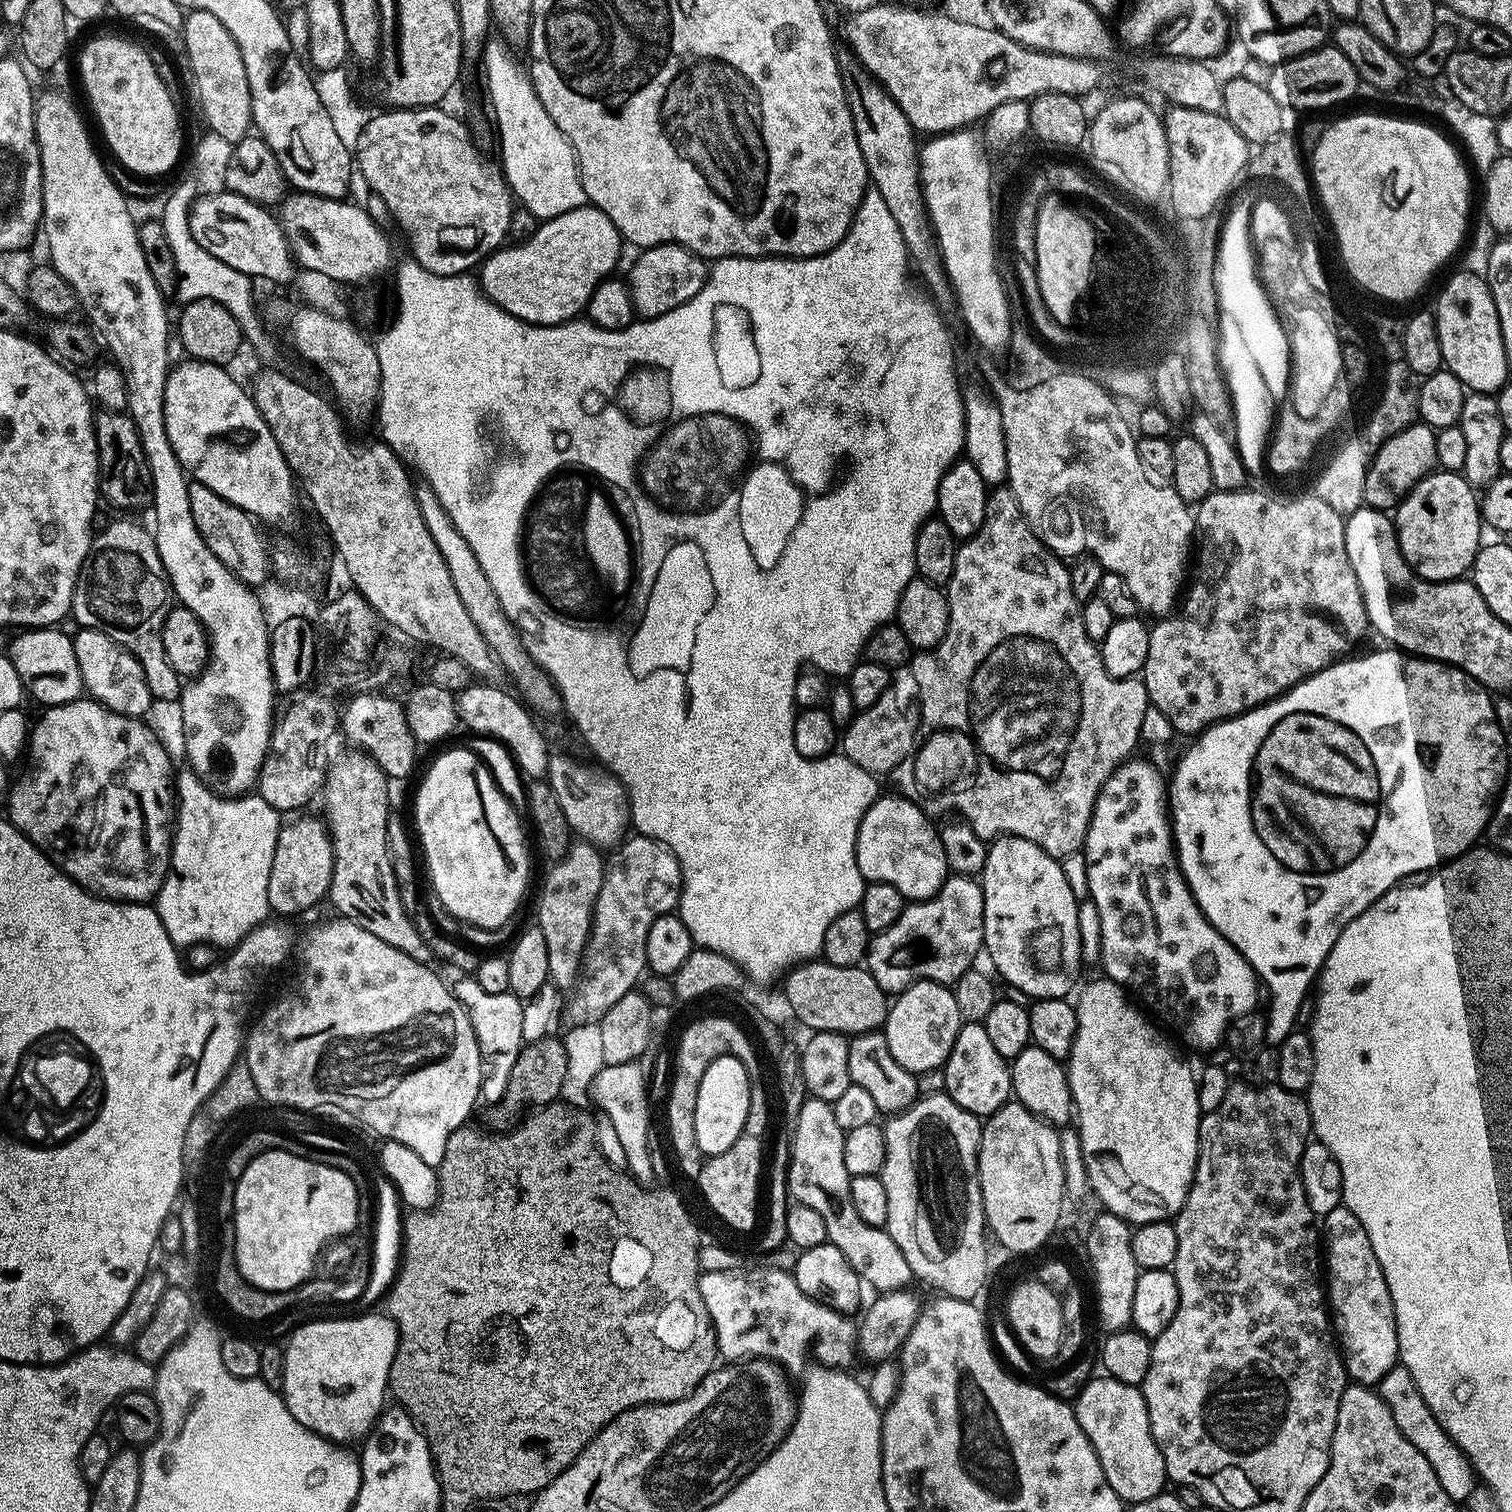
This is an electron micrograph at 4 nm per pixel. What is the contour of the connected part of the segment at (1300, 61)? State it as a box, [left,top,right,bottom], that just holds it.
[1266,46,1358,110]

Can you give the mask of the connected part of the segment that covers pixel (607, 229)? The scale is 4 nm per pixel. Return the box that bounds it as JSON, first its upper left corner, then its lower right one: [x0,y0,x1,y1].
[478,206,620,324]

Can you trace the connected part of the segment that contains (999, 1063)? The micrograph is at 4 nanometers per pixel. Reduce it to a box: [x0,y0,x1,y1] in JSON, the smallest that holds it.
[942,1023,1012,1118]

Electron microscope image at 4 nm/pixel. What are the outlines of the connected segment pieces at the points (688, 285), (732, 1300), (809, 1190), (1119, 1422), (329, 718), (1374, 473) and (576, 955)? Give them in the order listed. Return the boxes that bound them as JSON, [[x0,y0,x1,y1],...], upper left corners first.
[[626,244,709,317],[700,1266,858,1370],[787,1098,914,1294],[1074,1378,1168,1506],[258,692,338,814],[1364,422,1437,509],[536,842,606,977]]

